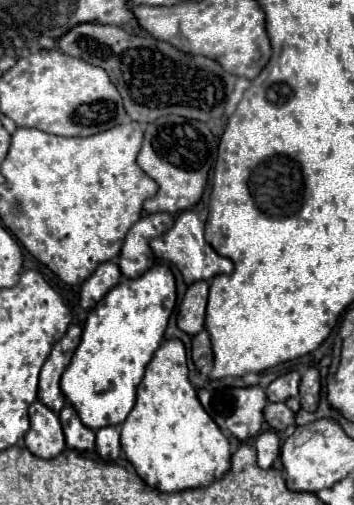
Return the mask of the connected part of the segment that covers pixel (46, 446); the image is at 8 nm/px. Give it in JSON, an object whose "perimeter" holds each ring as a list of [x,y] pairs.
{"perimeter":[[[35,401],[29,407],[29,419],[31,419],[31,427],[29,433],[25,435],[25,447],[33,455],[41,459],[51,459],[66,449],[65,437],[57,413],[53,413],[41,401]]]}

